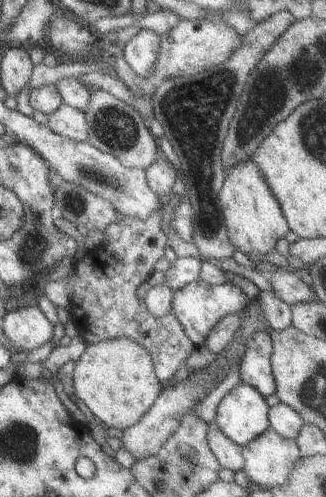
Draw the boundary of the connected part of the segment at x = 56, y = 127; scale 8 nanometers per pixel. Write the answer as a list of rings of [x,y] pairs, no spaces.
[[[62,103],[46,116],[46,126],[54,134],[78,142],[86,139],[86,119],[82,111]]]

